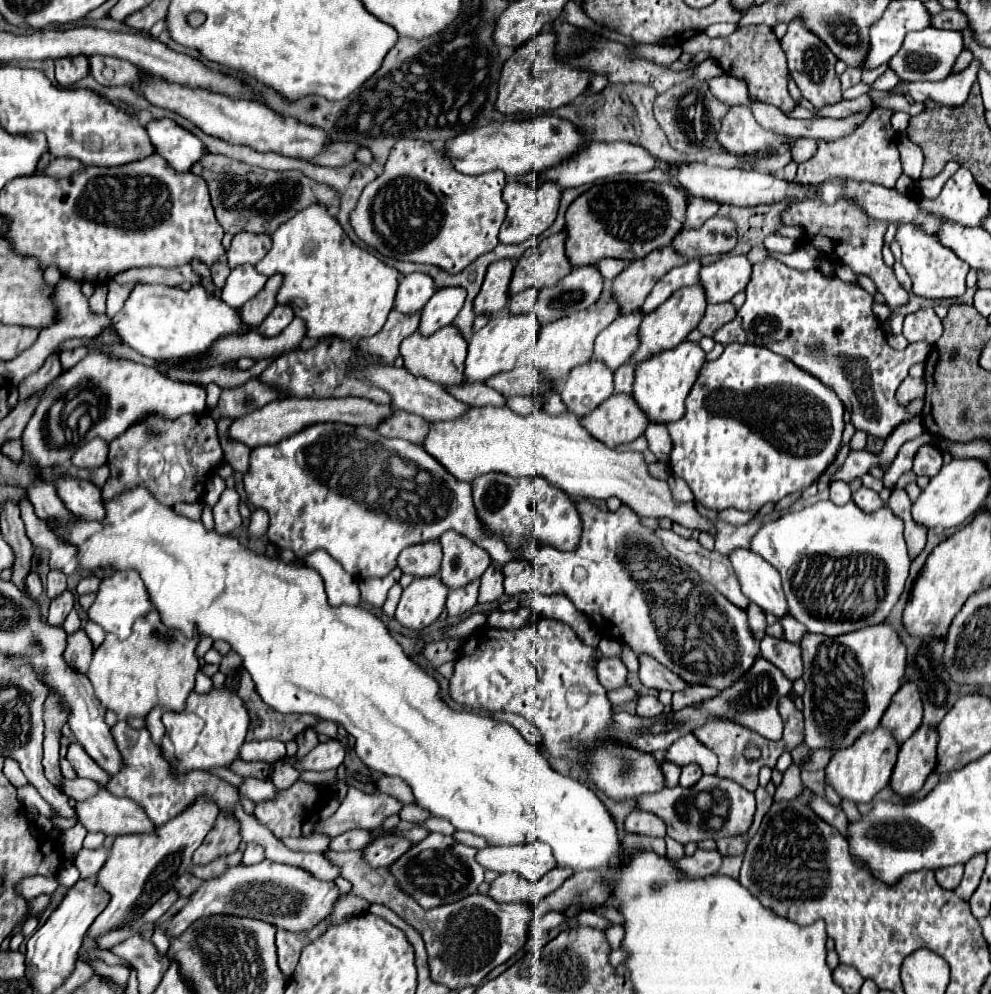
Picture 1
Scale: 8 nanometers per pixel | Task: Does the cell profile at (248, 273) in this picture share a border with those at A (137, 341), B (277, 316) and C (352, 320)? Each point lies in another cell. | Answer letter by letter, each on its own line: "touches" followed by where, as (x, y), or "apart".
A: touches (228, 305)
B: apart
C: touches (260, 272)

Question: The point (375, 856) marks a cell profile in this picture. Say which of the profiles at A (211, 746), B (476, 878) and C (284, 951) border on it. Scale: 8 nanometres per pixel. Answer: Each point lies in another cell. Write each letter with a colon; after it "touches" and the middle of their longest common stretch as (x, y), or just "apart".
A: apart
B: touches (400, 856)
C: apart

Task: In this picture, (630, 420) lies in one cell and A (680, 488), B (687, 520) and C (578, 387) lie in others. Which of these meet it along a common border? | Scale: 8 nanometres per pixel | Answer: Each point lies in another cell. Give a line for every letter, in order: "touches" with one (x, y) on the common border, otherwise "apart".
A: apart
B: touches (594, 437)
C: touches (596, 406)

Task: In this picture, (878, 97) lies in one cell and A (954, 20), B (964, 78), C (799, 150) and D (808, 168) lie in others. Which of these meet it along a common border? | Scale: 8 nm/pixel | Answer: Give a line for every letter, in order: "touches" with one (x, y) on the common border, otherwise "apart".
A: apart
B: touches (896, 93)
C: apart
D: touches (885, 107)

